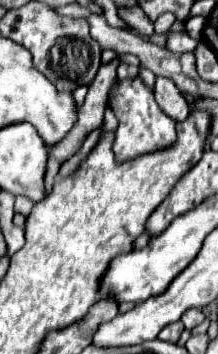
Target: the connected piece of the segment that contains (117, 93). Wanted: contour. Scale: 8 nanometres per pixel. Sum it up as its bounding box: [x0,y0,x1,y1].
[110,78,176,162]

